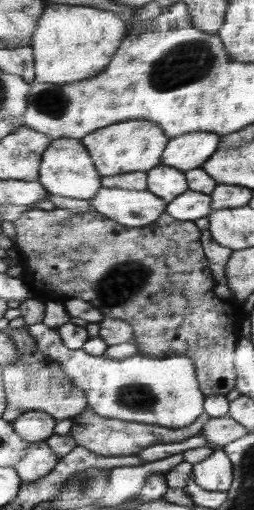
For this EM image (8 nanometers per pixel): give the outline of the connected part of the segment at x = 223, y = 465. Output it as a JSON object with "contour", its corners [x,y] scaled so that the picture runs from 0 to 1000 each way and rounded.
{"contour":[[[882,880],[768,910],[772,945],[811,961],[902,963],[925,943],[921,908]]]}

